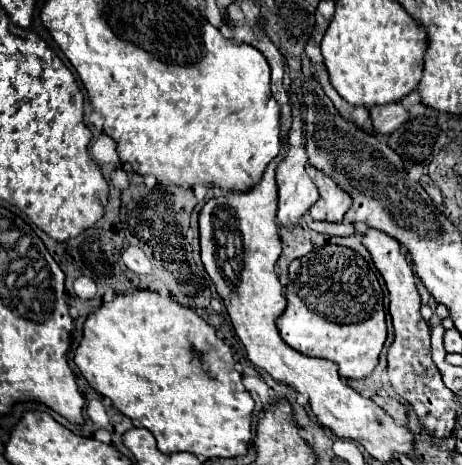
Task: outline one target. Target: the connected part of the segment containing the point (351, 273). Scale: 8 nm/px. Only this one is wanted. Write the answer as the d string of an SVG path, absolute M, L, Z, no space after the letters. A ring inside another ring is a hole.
M326 244L298 260L294 260L290 264L290 284L286 290L286 298L288 298L288 306L284 310L284 314L276 320L278 332L282 336L282 340L292 346L294 350L302 352L304 356L314 356L314 358L326 358L338 364L340 368L340 376L342 378L366 378L368 374L372 374L372 370L378 366L378 356L384 348L386 342L386 312L384 312L384 304L382 304L382 288L380 282L376 278L376 274L370 270L368 262L354 252L352 248L344 248L344 246L332 246ZM360 286L362 296L354 296Z

